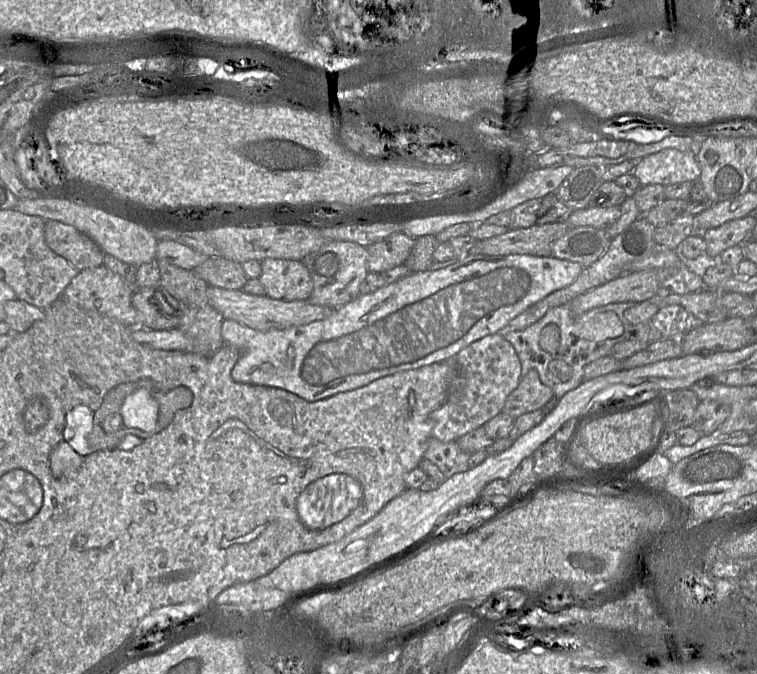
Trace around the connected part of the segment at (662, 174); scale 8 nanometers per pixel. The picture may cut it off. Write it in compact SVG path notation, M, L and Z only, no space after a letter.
M668 148L635 162L632 173L641 186L663 186L699 180L701 168L695 154Z

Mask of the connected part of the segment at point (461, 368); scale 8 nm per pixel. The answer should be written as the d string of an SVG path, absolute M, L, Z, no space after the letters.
M503 333L488 335L471 343L461 349L453 360L456 376L449 386L447 398L430 415L432 437L443 442L456 441L502 412L507 397L521 379L519 358Z

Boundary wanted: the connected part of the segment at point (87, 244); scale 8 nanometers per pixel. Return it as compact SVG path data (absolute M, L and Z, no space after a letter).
M45 221L45 241L57 255L78 270L103 265L104 252L87 235L59 221Z

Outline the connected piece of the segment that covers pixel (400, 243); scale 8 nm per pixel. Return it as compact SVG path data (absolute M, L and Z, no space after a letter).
M395 232L384 240L366 247L368 272L383 273L403 265L414 245L414 238L402 232Z

